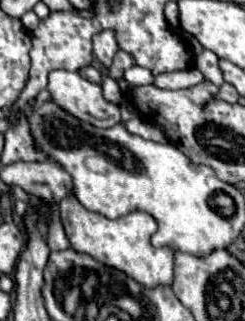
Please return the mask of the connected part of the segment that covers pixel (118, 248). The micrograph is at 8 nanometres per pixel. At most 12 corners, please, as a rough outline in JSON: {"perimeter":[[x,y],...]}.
{"perimeter":[[70,194],[60,218],[76,252],[144,286],[172,284],[174,252],[156,220],[108,220]]}

